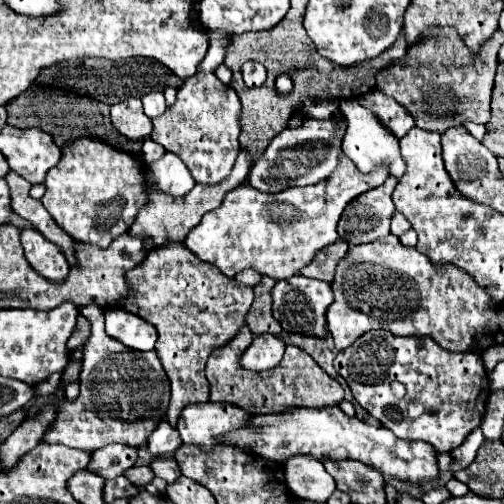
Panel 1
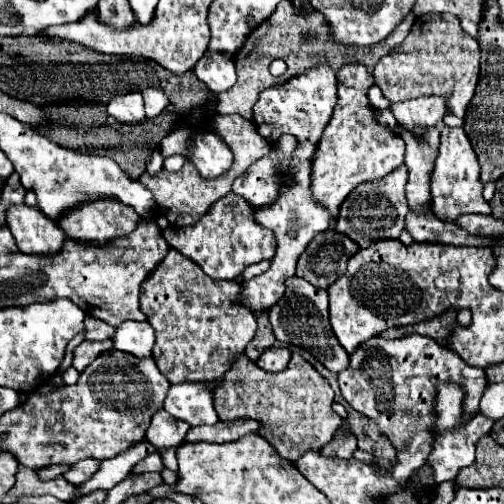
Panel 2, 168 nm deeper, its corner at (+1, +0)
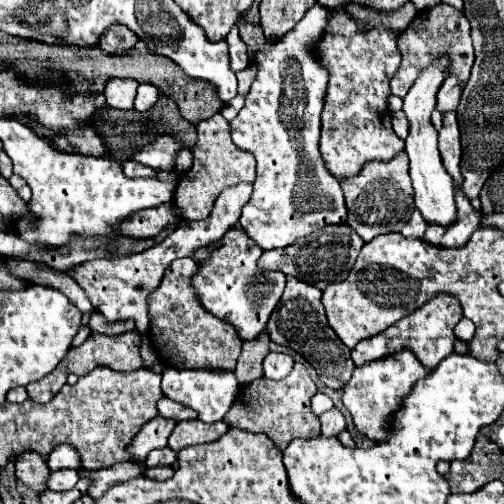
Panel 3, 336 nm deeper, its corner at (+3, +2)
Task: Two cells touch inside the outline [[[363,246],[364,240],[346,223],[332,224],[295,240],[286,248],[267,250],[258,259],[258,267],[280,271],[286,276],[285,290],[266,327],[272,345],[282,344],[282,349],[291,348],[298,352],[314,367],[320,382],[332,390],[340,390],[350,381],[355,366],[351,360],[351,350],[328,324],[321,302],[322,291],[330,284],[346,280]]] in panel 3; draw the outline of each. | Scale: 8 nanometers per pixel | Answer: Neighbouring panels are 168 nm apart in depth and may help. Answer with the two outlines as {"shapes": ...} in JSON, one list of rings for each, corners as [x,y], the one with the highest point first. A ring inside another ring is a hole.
{"shapes":[[[[346,223],[332,224],[319,228],[319,231],[314,231],[309,236],[295,240],[294,244],[287,245],[286,248],[263,252],[262,257],[258,259],[258,267],[283,272],[285,276],[298,278],[324,291],[330,284],[346,280],[363,246],[365,246],[364,240]]],[[[286,276],[285,290],[268,319],[266,331],[272,345],[282,344],[282,349],[291,348],[298,352],[298,355],[303,356],[314,367],[324,386],[340,390],[350,381],[355,366],[351,360],[351,350],[342,343],[328,324],[321,296],[320,289],[298,278]]]]}

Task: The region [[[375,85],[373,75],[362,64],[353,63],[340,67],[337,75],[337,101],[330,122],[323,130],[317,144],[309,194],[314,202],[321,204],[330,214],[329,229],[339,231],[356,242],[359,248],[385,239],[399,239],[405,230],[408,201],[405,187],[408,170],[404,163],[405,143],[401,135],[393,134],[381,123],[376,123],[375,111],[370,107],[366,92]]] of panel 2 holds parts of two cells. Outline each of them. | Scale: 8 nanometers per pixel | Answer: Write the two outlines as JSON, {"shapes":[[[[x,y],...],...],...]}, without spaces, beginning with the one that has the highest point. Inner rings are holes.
{"shapes":[[[[362,64],[340,67],[336,106],[315,151],[309,194],[314,202],[329,212],[331,230],[336,228],[341,204],[356,187],[364,182],[382,179],[404,163],[405,143],[401,135],[393,134],[381,123],[376,123],[375,111],[366,96],[372,85],[375,85],[373,75]]],[[[402,163],[382,179],[364,182],[347,196],[340,206],[336,231],[347,235],[359,248],[367,248],[372,243],[385,239],[399,239],[405,230],[405,217],[408,215],[408,201],[405,187],[408,182],[407,166]]]]}

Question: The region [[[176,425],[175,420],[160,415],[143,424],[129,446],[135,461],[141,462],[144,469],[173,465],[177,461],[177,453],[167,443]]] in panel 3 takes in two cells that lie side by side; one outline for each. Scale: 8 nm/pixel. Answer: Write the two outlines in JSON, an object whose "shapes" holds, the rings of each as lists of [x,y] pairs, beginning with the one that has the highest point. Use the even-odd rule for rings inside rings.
{"shapes":[[[[160,415],[143,424],[142,429],[135,433],[135,438],[129,446],[129,452],[135,461],[143,463],[149,456],[149,452],[157,448],[165,448],[170,433],[174,431],[176,425],[175,420]]],[[[167,446],[165,448],[157,448],[149,452],[149,456],[143,461],[144,469],[155,466],[170,466],[177,461],[177,453]]]]}

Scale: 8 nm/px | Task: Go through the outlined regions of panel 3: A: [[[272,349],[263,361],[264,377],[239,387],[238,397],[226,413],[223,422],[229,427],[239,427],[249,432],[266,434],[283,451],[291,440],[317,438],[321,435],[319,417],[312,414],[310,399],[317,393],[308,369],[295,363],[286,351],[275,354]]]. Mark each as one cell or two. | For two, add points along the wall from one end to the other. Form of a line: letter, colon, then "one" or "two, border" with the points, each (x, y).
A: two, border (294, 362), (291, 370), (281, 379), (264, 377)

